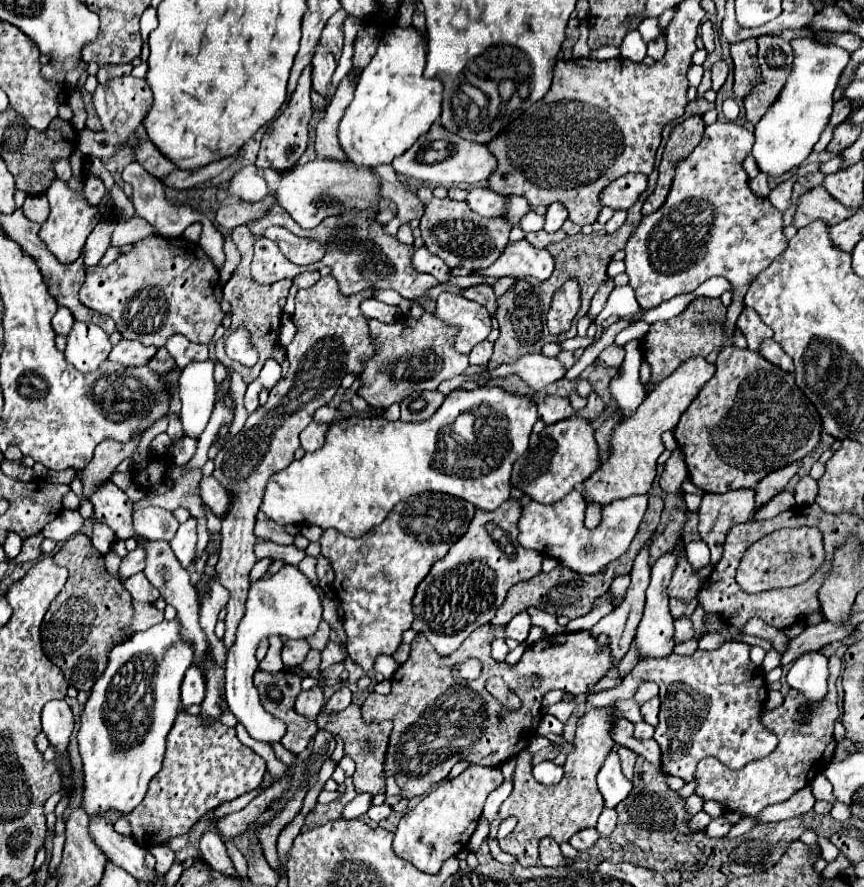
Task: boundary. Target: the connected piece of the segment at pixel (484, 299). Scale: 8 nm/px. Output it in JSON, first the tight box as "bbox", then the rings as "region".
{"bbox":[460,285,496,315],"region":[[[472,285],[468,289],[462,289],[460,295],[466,297],[466,299],[470,299],[470,301],[476,301],[476,303],[484,305],[490,311],[490,315],[494,315],[496,295],[494,295],[494,291],[492,291],[490,285]]]}

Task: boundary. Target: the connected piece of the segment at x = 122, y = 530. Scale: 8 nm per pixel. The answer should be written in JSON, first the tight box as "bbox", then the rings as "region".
{"bbox":[90,481,136,539],"region":[[[112,481],[96,487],[96,491],[90,495],[90,501],[94,505],[94,519],[106,523],[118,539],[136,535],[132,527],[132,501]]]}

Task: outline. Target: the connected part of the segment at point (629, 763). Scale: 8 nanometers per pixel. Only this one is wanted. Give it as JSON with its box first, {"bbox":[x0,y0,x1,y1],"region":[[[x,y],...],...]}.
{"bbox":[618,747,636,781],"region":[[[620,747],[618,749],[618,755],[620,755],[620,763],[622,763],[622,773],[626,779],[632,781],[632,767],[636,763],[636,753],[630,751],[628,747]]]}

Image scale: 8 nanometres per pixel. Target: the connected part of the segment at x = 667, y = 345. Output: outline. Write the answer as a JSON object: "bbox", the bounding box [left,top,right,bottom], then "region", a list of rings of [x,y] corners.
{"bbox":[640,297,726,391],"region":[[[698,297],[678,317],[650,325],[650,331],[646,333],[646,337],[640,343],[644,359],[648,361],[648,365],[652,369],[652,379],[650,379],[650,383],[646,383],[646,391],[652,391],[658,383],[662,383],[662,379],[666,379],[684,359],[690,359],[694,355],[706,357],[714,349],[722,347],[724,309],[726,307],[722,305],[720,299]]]}

